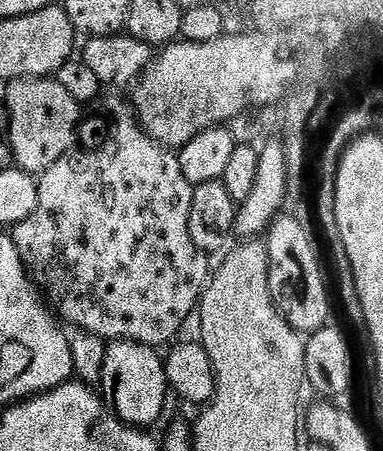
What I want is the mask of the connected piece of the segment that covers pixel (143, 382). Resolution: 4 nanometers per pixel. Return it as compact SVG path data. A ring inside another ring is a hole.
M130 339L113 341L107 346L107 361L103 365L99 387L104 398L111 404L113 414L130 427L152 428L152 423L165 411L165 398L170 398L165 360L157 354L146 343L132 343Z

